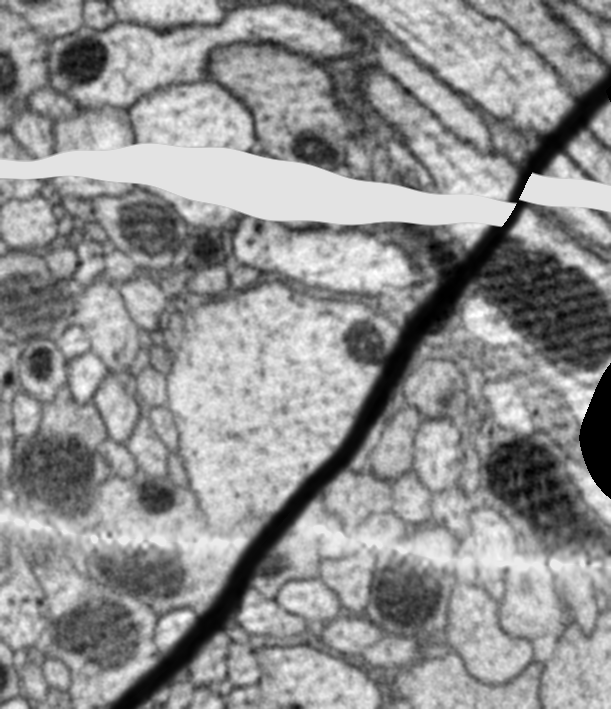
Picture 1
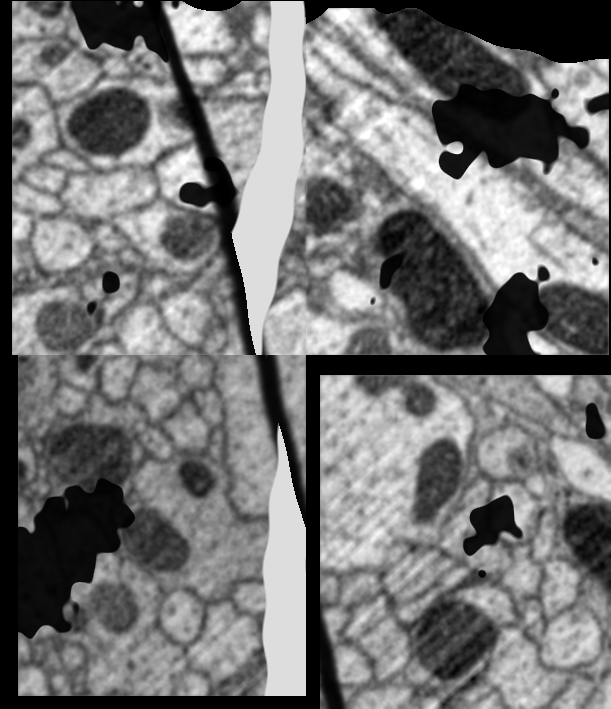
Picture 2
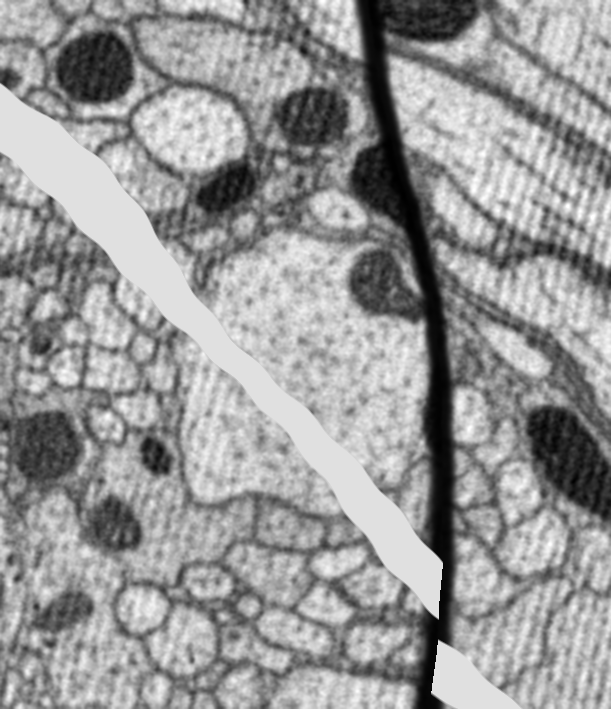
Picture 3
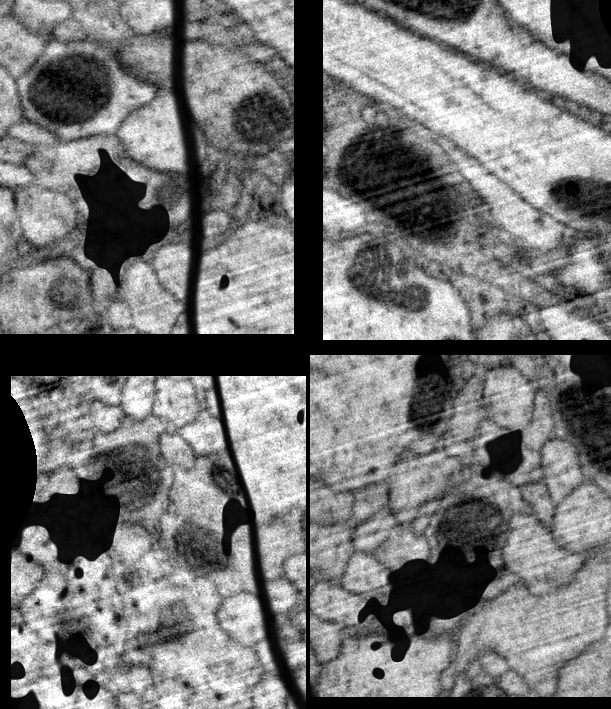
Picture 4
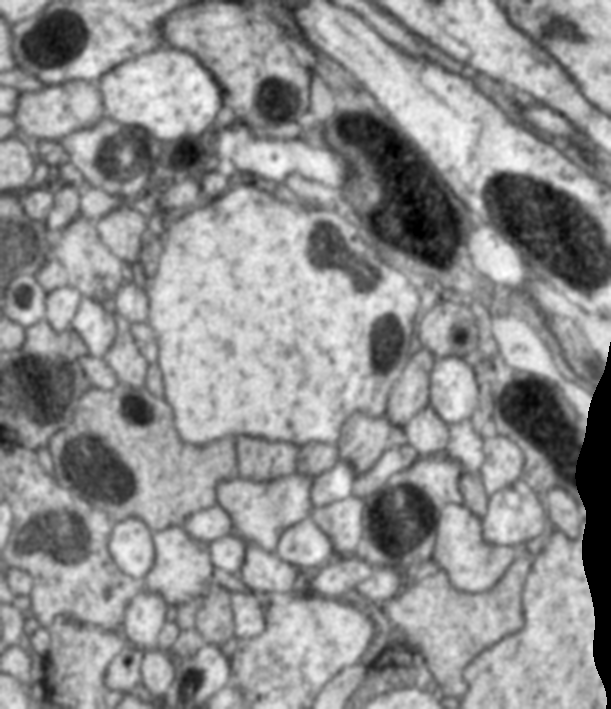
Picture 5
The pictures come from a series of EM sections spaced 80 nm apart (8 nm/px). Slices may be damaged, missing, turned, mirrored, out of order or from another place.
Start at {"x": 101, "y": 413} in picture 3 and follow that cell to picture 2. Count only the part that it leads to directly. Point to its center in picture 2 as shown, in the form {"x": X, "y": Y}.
{"x": 154, "y": 439}

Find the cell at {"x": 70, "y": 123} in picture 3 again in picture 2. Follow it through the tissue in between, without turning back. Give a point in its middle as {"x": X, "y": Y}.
{"x": 98, "y": 196}

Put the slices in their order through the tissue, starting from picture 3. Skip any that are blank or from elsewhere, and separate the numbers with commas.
3, 4, 2, 5, 1

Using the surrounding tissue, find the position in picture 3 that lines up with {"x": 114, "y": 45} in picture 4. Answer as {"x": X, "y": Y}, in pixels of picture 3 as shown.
{"x": 150, "y": 28}

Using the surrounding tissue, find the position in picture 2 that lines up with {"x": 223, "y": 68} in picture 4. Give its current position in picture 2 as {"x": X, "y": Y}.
{"x": 254, "y": 134}

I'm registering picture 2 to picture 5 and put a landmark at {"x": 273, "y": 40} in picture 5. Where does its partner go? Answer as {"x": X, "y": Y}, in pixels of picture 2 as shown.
{"x": 328, "y": 146}

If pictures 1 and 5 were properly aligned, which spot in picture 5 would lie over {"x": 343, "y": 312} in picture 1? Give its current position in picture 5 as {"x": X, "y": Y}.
{"x": 315, "y": 214}

